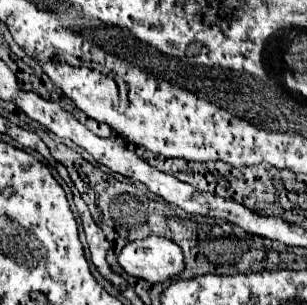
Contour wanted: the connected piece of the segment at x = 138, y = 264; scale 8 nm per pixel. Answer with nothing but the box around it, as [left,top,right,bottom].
[117,236,183,284]

